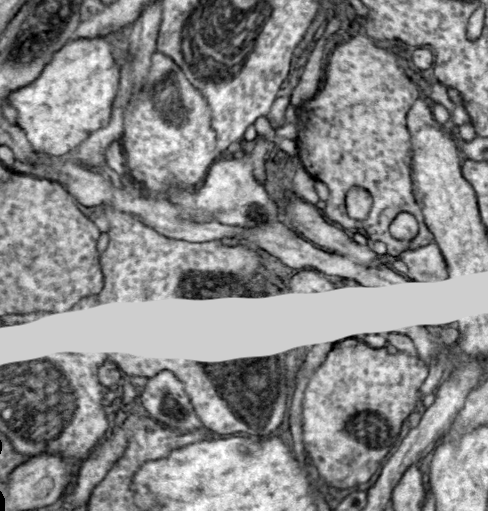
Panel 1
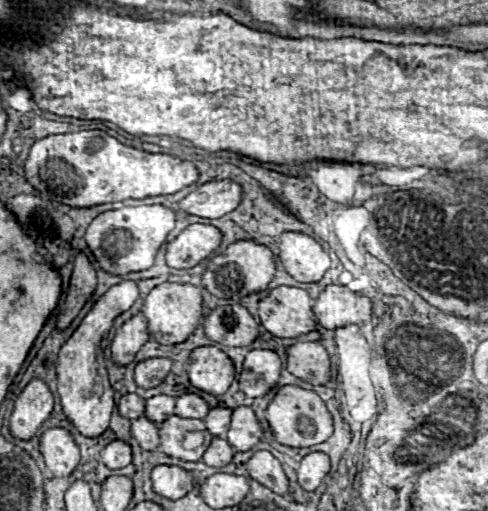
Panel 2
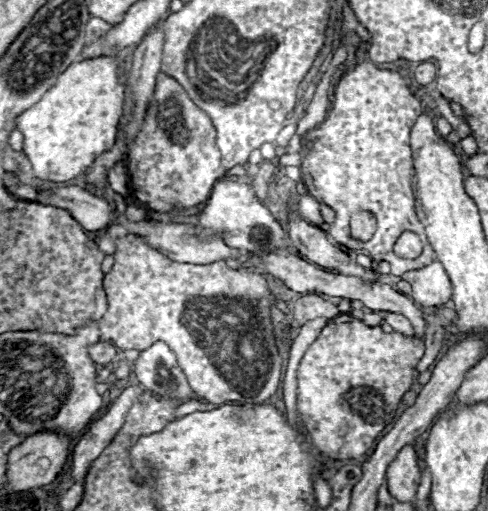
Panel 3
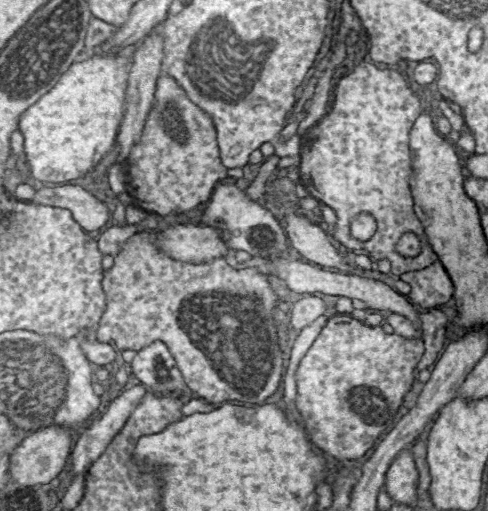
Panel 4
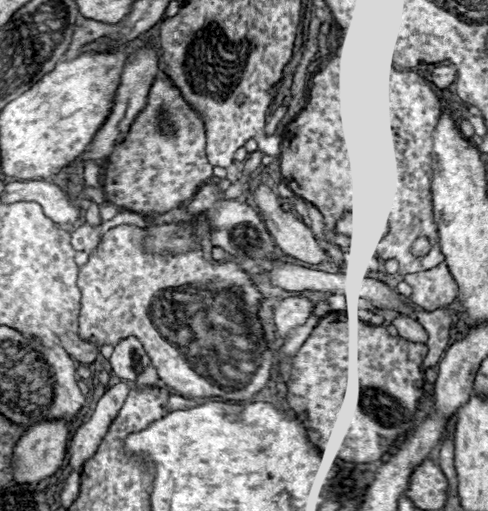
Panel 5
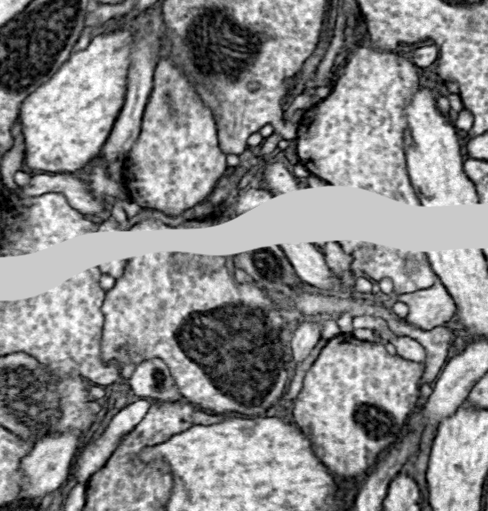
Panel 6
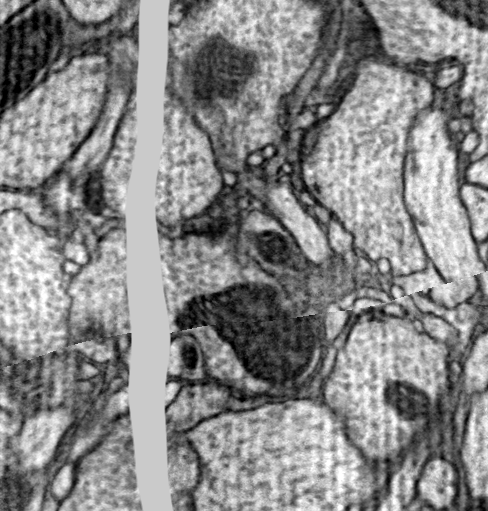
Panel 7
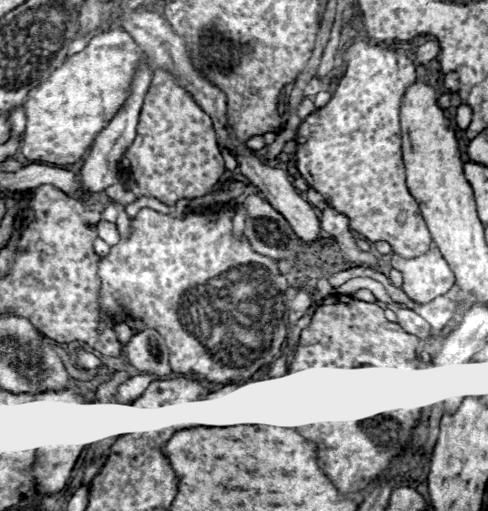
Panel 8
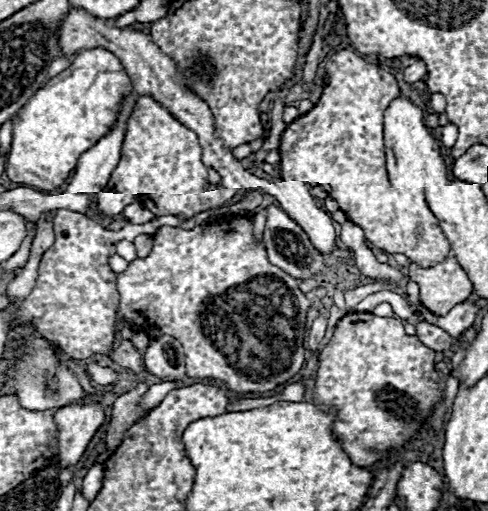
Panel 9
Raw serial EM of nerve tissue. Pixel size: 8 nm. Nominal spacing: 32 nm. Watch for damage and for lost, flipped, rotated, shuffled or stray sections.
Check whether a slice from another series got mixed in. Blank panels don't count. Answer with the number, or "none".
2

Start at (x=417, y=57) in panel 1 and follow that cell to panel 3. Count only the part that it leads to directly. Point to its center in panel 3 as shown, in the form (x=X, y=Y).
(x=426, y=74)

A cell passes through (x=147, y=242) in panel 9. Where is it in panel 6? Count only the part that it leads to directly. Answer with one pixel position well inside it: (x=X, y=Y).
(x=118, y=214)

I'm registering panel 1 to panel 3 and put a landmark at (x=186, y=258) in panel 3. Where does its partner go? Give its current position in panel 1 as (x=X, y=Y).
(x=182, y=236)

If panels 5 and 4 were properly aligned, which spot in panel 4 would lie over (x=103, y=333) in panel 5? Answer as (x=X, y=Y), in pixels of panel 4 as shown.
(x=125, y=337)

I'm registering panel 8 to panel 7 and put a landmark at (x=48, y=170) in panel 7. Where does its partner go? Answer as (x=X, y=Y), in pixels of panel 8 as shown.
(x=83, y=145)

